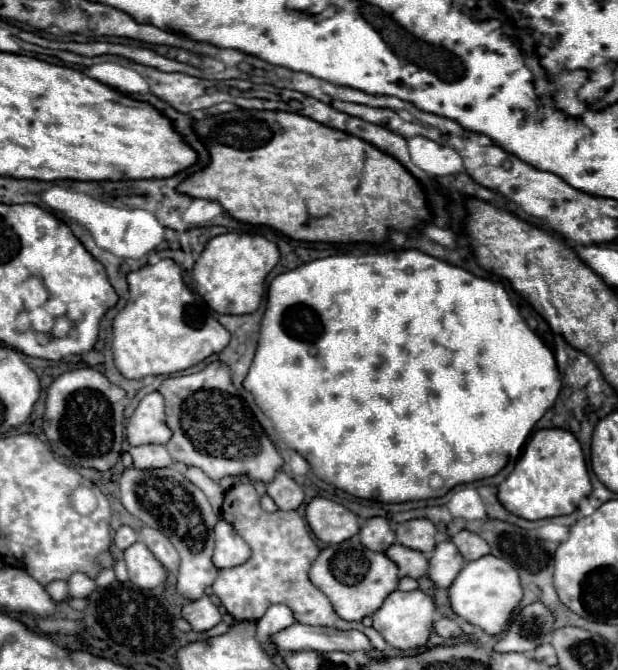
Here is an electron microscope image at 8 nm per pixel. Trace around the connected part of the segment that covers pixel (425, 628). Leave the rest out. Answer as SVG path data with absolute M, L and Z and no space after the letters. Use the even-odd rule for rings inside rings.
M393 591L385 601L383 605L371 615L373 619L373 629L377 633L381 633L381 637L395 649L401 649L401 651L407 651L407 649L417 649L417 647L423 647L429 639L429 633L431 633L431 625L433 621L439 617L437 609L435 609L435 603L433 599L423 593L423 591Z

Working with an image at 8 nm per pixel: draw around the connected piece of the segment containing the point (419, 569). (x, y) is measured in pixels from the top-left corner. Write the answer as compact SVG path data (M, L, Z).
M399 543L391 545L391 549L385 551L385 555L397 565L399 569L399 577L413 577L413 579L419 579L427 573L427 565L429 565L429 559L425 553L419 553L415 549L407 549Z

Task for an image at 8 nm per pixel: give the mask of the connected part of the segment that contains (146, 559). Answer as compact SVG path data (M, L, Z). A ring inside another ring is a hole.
M141 541L129 545L123 551L123 559L127 563L129 579L141 589L155 589L167 579L163 565L155 559L155 555Z

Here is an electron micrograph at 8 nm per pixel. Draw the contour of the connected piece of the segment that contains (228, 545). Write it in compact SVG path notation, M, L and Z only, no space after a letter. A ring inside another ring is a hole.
M219 521L215 525L215 551L213 551L213 565L217 569L237 567L243 565L251 557L249 545L237 535L233 525L227 521Z

